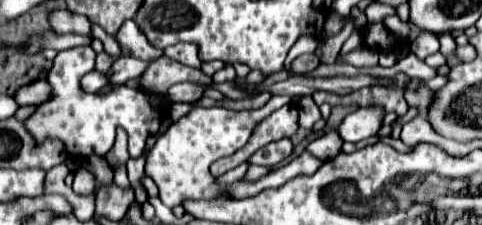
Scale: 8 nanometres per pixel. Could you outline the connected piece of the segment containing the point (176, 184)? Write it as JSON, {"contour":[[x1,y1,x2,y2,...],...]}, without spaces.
{"contour":[[272,95,264,107,252,109,252,111,232,111,232,109,222,109,222,107,208,107,208,109,194,107,186,117,180,117,176,123,172,123,170,129,162,137,158,137,156,145,150,149,146,157,146,175,150,175,154,183,158,185,162,203,172,209,176,205,182,205,186,199,208,199,208,201,216,197,244,199,244,197,258,195,262,189,268,189,268,187,282,187,284,183,288,183,290,179,298,175,314,175,318,167,322,165,322,161,314,159,314,155,310,155,308,151,292,159,292,163,286,163,284,167,268,175,262,175,256,181,240,179,228,185,218,185,216,177,210,173,210,165,216,159,228,157,236,153,240,147,244,147,254,127,262,119,266,119,272,111,276,111,278,107,286,103,290,103,288,95]]}

